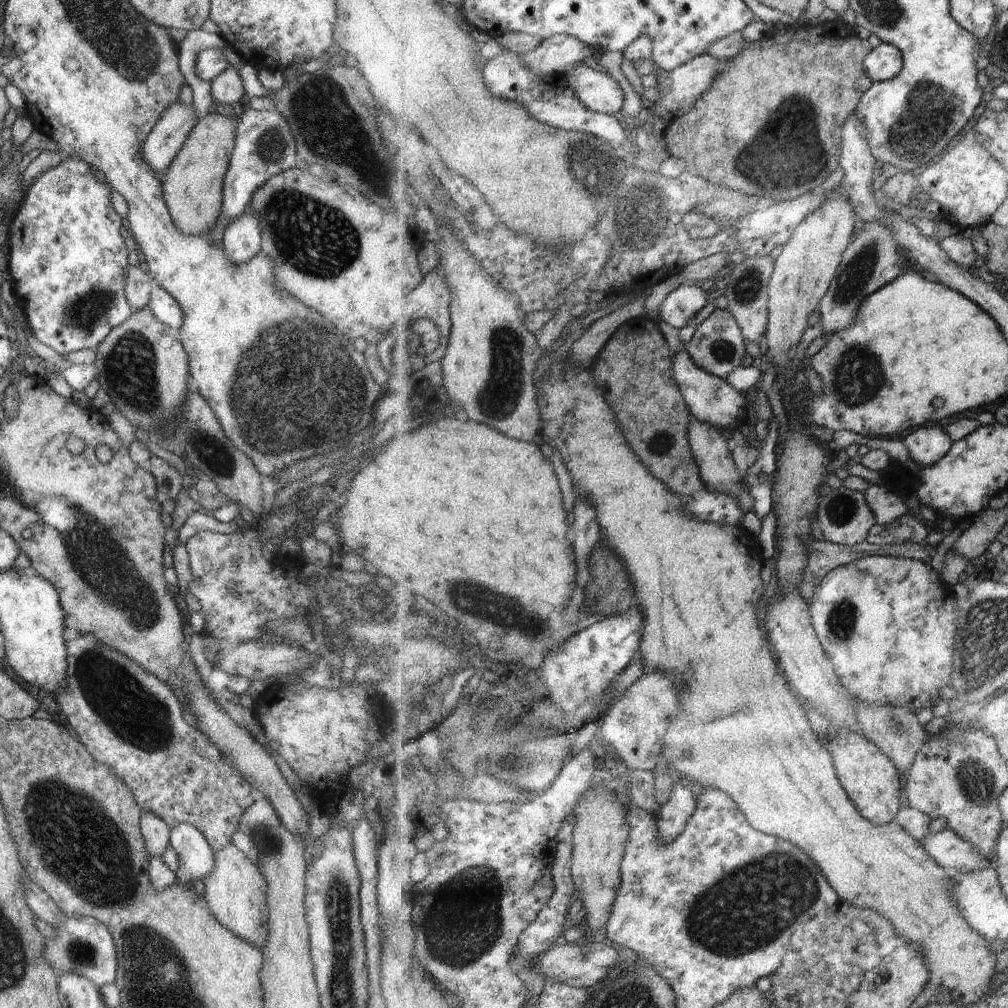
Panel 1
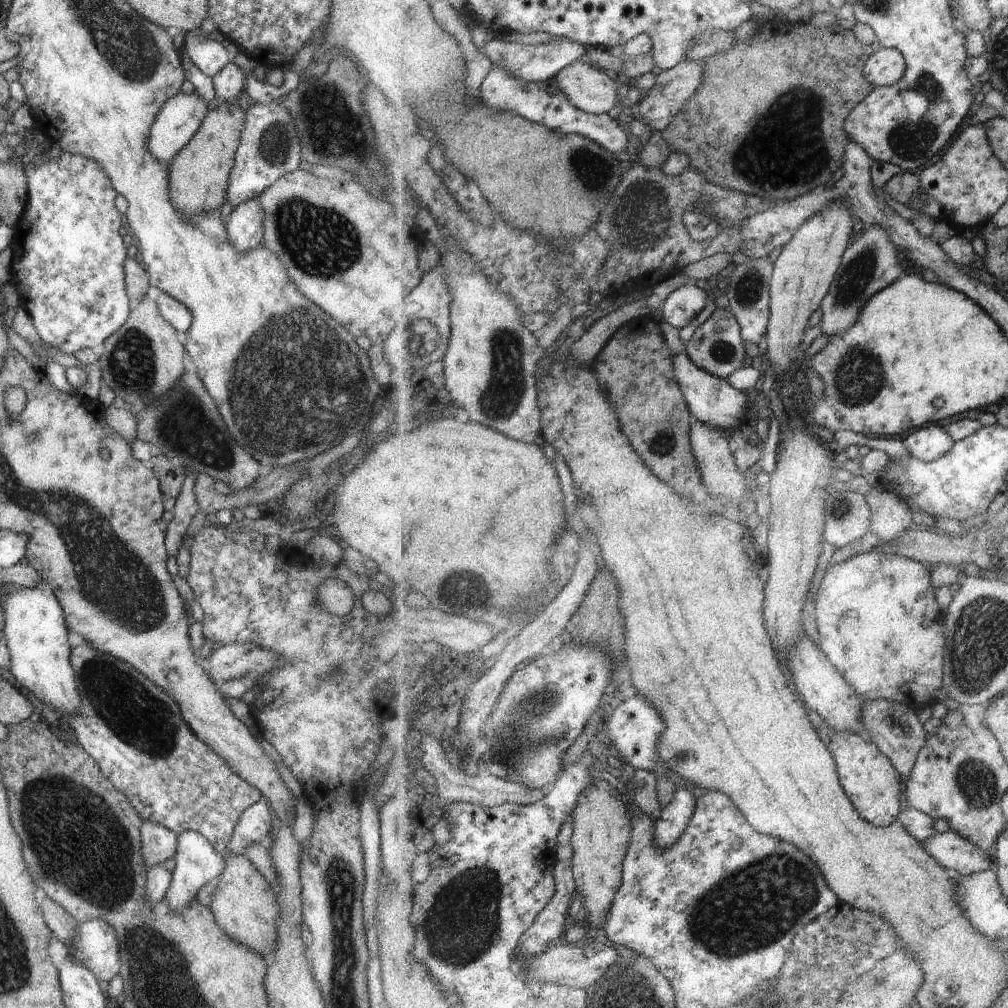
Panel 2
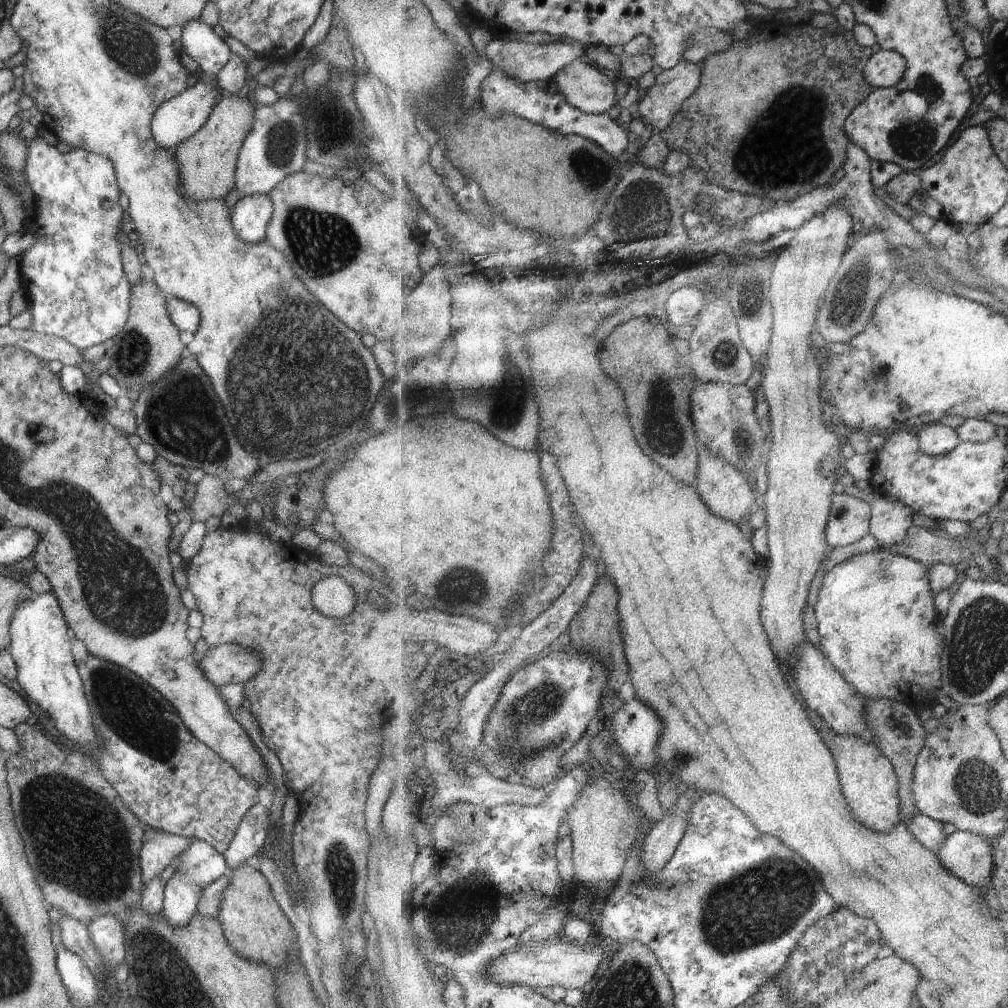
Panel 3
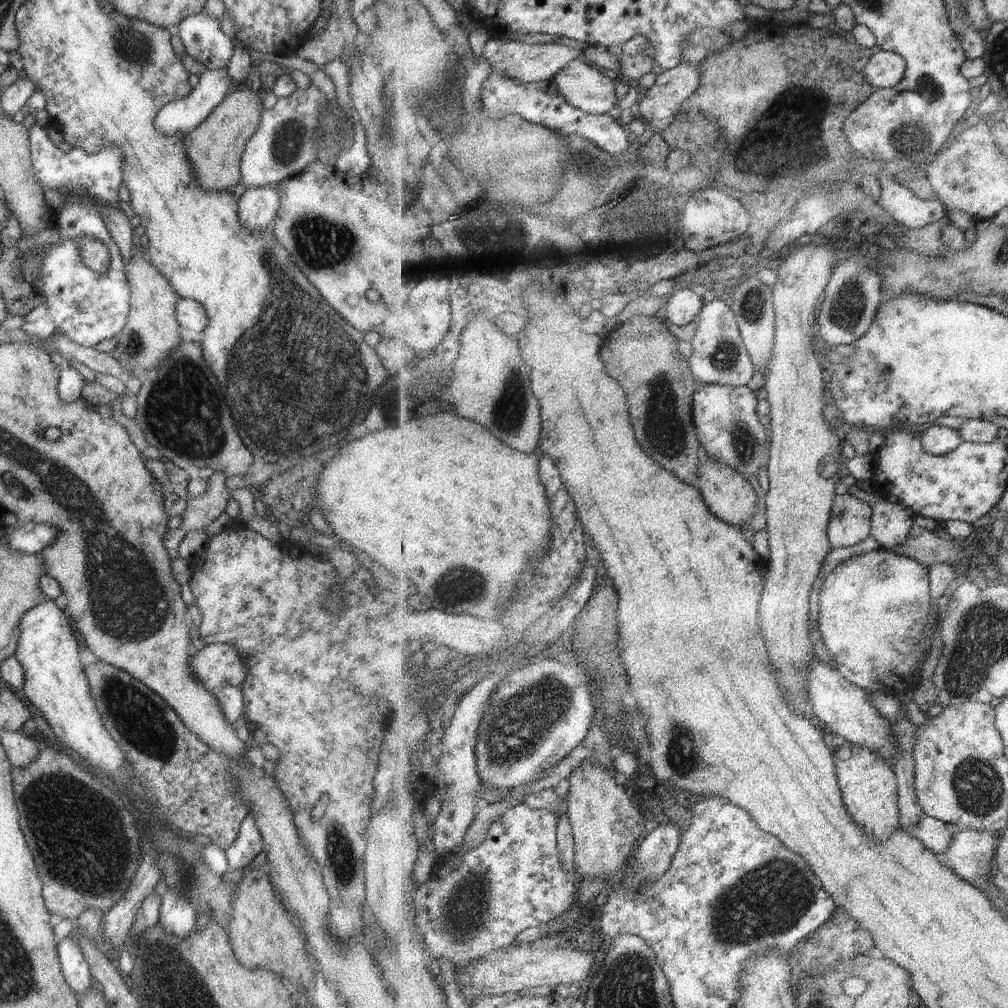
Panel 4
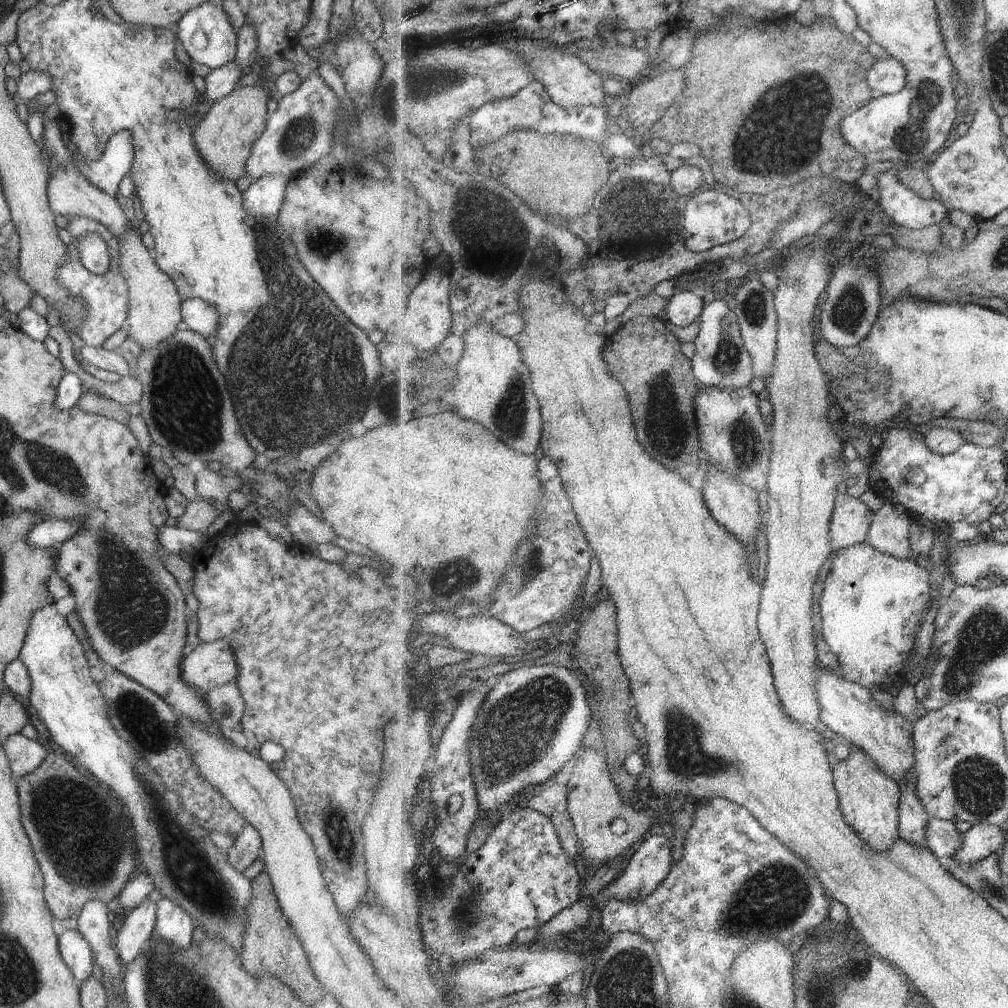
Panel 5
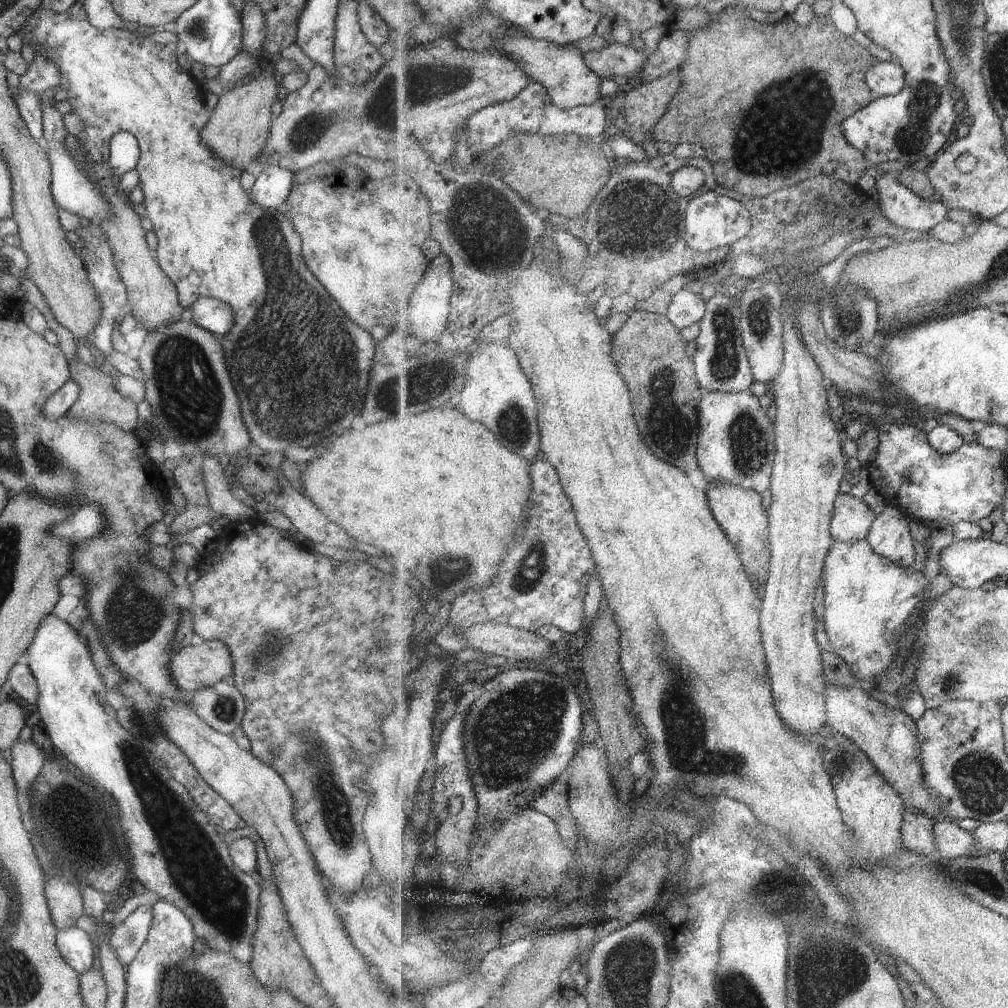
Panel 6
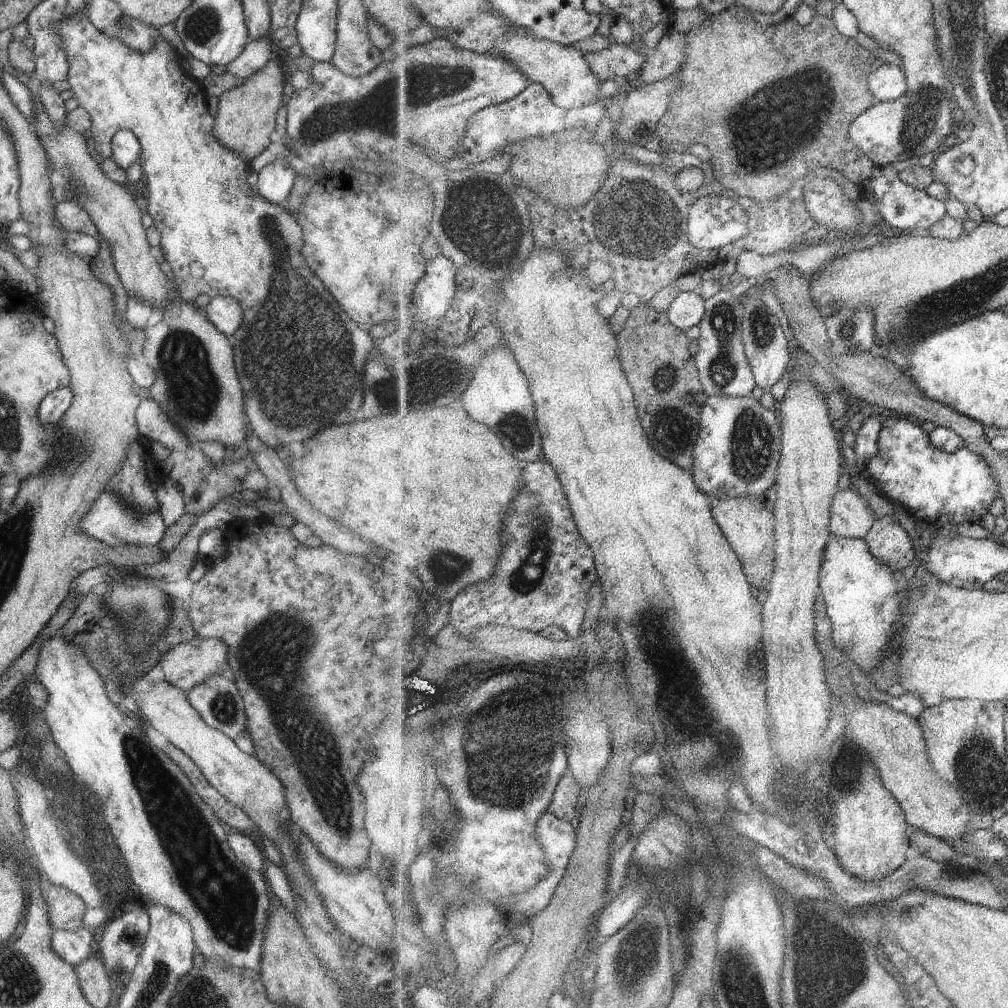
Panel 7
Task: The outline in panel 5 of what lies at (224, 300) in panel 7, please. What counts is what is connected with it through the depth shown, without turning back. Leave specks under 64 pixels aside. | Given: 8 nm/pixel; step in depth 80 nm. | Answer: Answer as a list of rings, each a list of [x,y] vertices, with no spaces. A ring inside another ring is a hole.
[[[193,297],[180,304],[180,317],[187,329],[200,335],[213,336],[218,328],[218,312],[212,304],[202,298]]]

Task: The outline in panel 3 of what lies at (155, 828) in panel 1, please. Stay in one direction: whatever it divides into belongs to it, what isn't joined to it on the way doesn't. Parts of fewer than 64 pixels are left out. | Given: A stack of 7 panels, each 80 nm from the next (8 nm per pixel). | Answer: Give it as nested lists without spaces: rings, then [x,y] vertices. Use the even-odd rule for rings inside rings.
[[[157,830],[144,832],[140,848],[141,890],[151,878],[162,872],[173,856],[177,857],[188,844],[191,844],[192,838],[196,838],[165,834],[165,831],[157,832]]]

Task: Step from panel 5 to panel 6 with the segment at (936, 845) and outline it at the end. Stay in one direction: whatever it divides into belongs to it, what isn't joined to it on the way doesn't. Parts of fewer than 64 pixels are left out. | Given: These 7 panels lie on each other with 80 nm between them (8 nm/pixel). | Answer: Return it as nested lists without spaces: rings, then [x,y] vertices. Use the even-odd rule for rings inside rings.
[[[937,821],[934,825],[934,833],[940,856],[943,859],[989,855],[987,849],[980,847],[974,831],[960,828],[955,821]]]

